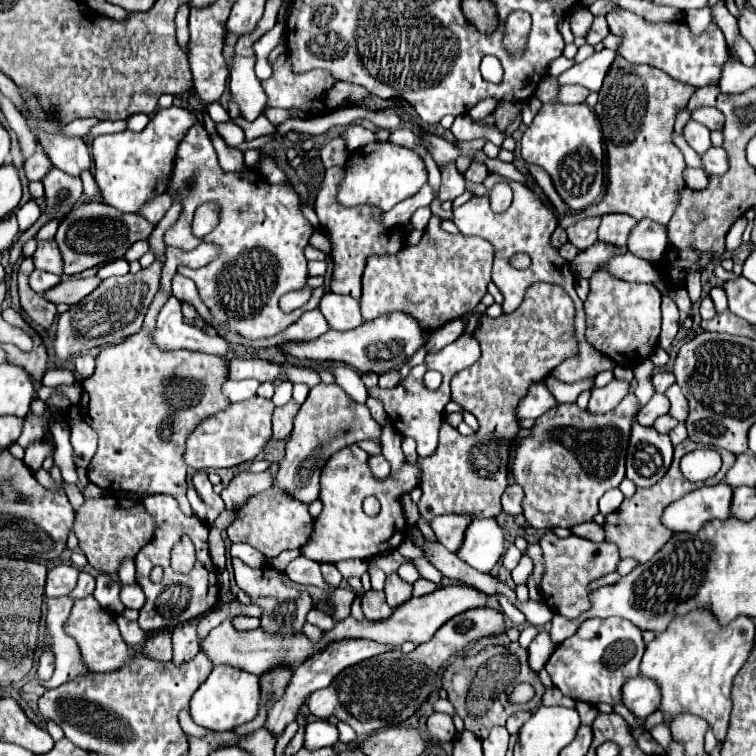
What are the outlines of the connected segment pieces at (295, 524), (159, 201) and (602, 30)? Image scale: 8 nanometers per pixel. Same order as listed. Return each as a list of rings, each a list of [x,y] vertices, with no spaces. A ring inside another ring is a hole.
[[[271,463],[267,471],[273,477],[273,485],[267,491],[249,497],[249,501],[237,509],[237,519],[227,527],[227,535],[233,543],[249,543],[267,559],[273,559],[281,551],[301,549],[313,533],[315,519],[309,515],[309,505],[303,505],[303,501],[295,501],[295,497],[287,497],[287,493],[279,493],[279,489],[275,489],[279,463]]]
[[[163,193],[163,195],[155,197],[155,201],[149,201],[147,205],[143,205],[143,209],[139,211],[139,215],[143,215],[149,223],[157,225],[163,219],[163,215],[167,213],[169,207],[171,207],[171,197]]]
[[[595,17],[593,19],[593,25],[591,25],[591,29],[589,29],[589,33],[587,33],[587,43],[589,45],[595,45],[595,43],[599,43],[601,39],[605,39],[607,37],[607,33],[609,33],[609,27],[607,27],[607,21],[605,21],[605,17]]]

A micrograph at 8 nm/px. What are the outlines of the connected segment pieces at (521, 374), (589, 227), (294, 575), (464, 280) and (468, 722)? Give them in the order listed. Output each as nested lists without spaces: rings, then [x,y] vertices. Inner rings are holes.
[[[535,283],[527,289],[525,301],[515,313],[497,319],[483,317],[481,327],[475,331],[481,345],[481,359],[451,381],[453,401],[477,417],[479,429],[465,437],[444,421],[437,451],[431,457],[419,459],[419,487],[423,489],[419,515],[427,523],[449,513],[467,513],[479,519],[501,513],[501,495],[509,487],[509,459],[519,433],[515,405],[519,405],[533,383],[549,377],[563,359],[575,353],[573,315],[573,301],[561,287]]]
[[[585,217],[573,225],[567,227],[567,235],[569,243],[573,243],[579,251],[589,249],[591,245],[595,245],[597,239],[597,229],[599,229],[601,219],[599,217]]]
[[[297,557],[293,559],[287,569],[285,569],[285,575],[289,579],[293,579],[295,583],[301,583],[301,585],[315,585],[327,593],[333,591],[333,587],[329,587],[323,577],[321,577],[321,571],[319,571],[319,563],[311,561],[311,559],[305,559],[305,557]]]
[[[433,215],[419,245],[403,247],[397,255],[369,257],[363,273],[361,315],[363,321],[377,319],[385,313],[411,313],[423,329],[435,331],[447,321],[469,315],[491,281],[493,245],[479,237],[449,235],[441,229],[441,217]]]
[[[509,643],[505,647],[489,645],[473,657],[459,657],[445,669],[443,687],[447,689],[449,701],[453,703],[457,715],[465,721],[465,729],[479,739],[485,739],[493,725],[505,725],[507,717],[513,715],[515,711],[519,709],[535,711],[541,705],[541,695],[545,691],[537,673],[531,671],[527,665],[527,649],[519,647],[517,643]],[[521,683],[533,685],[535,697],[527,703],[511,703],[509,695],[513,693],[515,685]]]

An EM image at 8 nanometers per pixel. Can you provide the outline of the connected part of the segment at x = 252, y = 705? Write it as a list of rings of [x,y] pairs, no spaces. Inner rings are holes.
[[[229,665],[213,667],[207,681],[195,691],[191,699],[191,717],[197,725],[211,731],[231,731],[257,717],[261,707],[261,685],[259,677],[243,669]]]

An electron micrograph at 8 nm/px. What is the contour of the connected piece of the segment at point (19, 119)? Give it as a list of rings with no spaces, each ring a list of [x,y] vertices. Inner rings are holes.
[[[3,99],[3,105],[1,105],[1,111],[3,111],[3,115],[5,115],[5,119],[9,121],[9,125],[11,125],[11,129],[17,133],[17,137],[19,137],[19,143],[21,143],[21,149],[23,149],[23,155],[25,155],[25,159],[29,159],[33,153],[35,153],[35,147],[37,147],[37,139],[35,139],[35,133],[33,133],[33,129],[31,129],[31,125],[27,123],[27,119],[7,101],[7,99]]]

